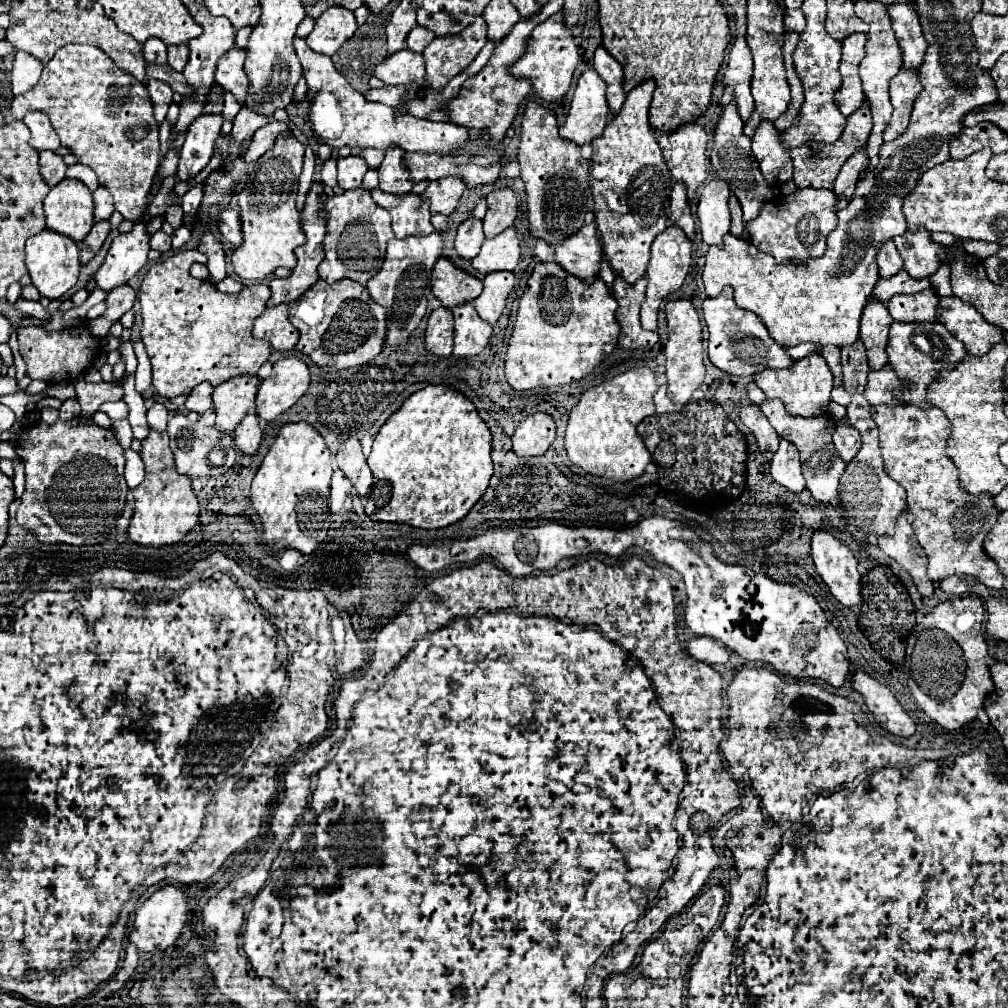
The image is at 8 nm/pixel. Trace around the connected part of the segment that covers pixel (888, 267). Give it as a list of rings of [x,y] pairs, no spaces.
[[[886,241],[878,255],[876,255],[876,263],[878,263],[878,269],[880,269],[880,277],[888,279],[890,275],[894,275],[896,271],[902,269],[902,259],[894,247],[894,241]]]

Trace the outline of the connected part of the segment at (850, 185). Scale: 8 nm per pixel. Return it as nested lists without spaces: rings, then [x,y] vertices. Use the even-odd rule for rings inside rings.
[[[860,149],[856,151],[840,169],[838,177],[836,177],[836,183],[834,183],[834,193],[838,197],[838,203],[836,203],[836,209],[842,209],[854,195],[854,187],[856,187],[856,181],[860,177],[860,173],[868,167],[868,157],[866,157],[866,149]]]

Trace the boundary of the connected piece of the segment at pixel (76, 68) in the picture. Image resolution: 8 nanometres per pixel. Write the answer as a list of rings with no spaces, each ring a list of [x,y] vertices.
[[[66,45],[54,53],[48,65],[44,65],[38,85],[28,93],[18,95],[16,103],[12,103],[12,115],[18,121],[22,121],[24,115],[30,111],[42,111],[50,117],[50,123],[56,135],[60,137],[60,145],[70,149],[70,153],[78,159],[78,163],[88,165],[98,175],[100,187],[106,187],[110,191],[114,199],[114,209],[122,217],[134,221],[138,219],[138,215],[142,215],[142,211],[148,205],[146,191],[150,191],[150,183],[156,173],[156,165],[160,157],[158,125],[144,83],[120,71],[114,65],[114,61],[108,55],[104,55],[98,47]]]

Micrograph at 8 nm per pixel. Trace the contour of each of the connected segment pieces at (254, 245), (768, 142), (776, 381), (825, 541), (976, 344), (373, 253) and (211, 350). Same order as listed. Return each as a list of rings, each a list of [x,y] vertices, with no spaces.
[[[288,133],[276,137],[274,147],[248,167],[246,187],[238,193],[238,211],[242,219],[242,243],[232,251],[232,271],[242,279],[264,279],[278,267],[296,265],[294,249],[306,241],[302,219],[294,205],[296,193],[284,193],[282,181],[296,181],[304,161],[304,145]]]
[[[762,121],[758,125],[752,137],[752,153],[770,187],[778,187],[792,177],[790,151],[780,145],[778,129],[772,123]]]
[[[810,353],[804,359],[794,361],[794,367],[788,369],[766,369],[754,375],[754,383],[768,395],[768,397],[778,397],[782,399],[786,411],[794,417],[816,417],[824,415],[830,405],[830,391],[832,391],[832,373],[828,365],[824,363],[822,355]]]
[[[816,531],[812,537],[810,555],[814,559],[818,575],[828,585],[830,593],[844,607],[858,607],[862,603],[862,575],[858,573],[858,563],[852,551],[842,545],[832,533]]]
[[[940,297],[938,323],[942,323],[950,335],[964,343],[970,355],[986,355],[992,345],[1002,341],[1002,329],[990,325],[970,303],[958,297]]]
[[[346,191],[342,195],[330,197],[324,205],[326,219],[326,237],[322,249],[326,253],[324,261],[318,267],[320,279],[326,283],[336,283],[342,279],[352,279],[360,285],[366,285],[382,267],[386,257],[386,243],[394,237],[390,229],[390,215],[386,209],[378,207],[368,191]]]
[[[178,251],[170,257],[156,261],[146,273],[140,289],[140,313],[142,313],[142,343],[152,363],[152,385],[160,397],[176,397],[186,395],[202,381],[208,381],[212,387],[230,381],[238,375],[256,375],[262,363],[268,361],[272,347],[262,339],[252,337],[252,325],[258,315],[266,309],[266,301],[270,299],[270,287],[264,283],[244,285],[240,293],[228,295],[220,293],[214,283],[200,281],[190,275],[192,263],[206,263],[200,251]]]

